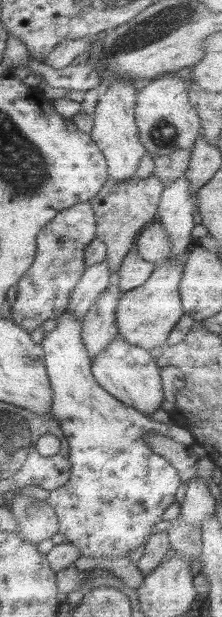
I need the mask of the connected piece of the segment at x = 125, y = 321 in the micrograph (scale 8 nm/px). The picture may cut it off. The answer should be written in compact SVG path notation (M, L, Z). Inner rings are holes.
M161 261L155 264L150 276L140 287L121 293L114 314L118 338L148 352L164 344L174 324L183 314L178 293L182 264L182 261Z

